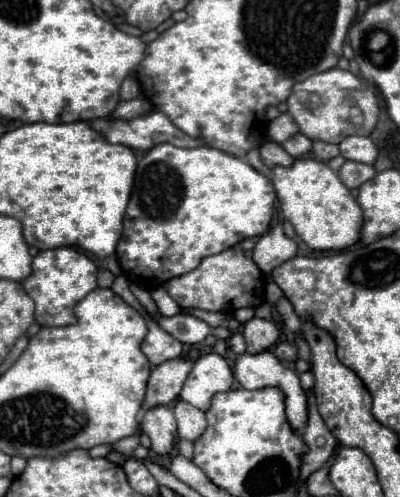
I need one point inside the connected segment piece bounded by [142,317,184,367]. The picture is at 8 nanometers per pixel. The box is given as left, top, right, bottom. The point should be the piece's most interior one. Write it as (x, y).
(158, 346)

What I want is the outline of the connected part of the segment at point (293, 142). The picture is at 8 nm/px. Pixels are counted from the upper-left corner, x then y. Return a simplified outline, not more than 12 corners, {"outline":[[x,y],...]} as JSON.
{"outline":[[294,135],[282,145],[292,157],[312,151],[312,141]]}

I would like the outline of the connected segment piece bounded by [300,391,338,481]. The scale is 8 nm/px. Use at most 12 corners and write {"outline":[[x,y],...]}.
{"outline":[[308,393],[308,423],[300,431],[308,453],[300,479],[306,481],[330,459],[338,441],[318,415]]}

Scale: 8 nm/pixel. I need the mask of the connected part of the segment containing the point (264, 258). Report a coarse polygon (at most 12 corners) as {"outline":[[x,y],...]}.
{"outline":[[282,225],[268,229],[254,247],[262,273],[296,255],[296,241]]}

